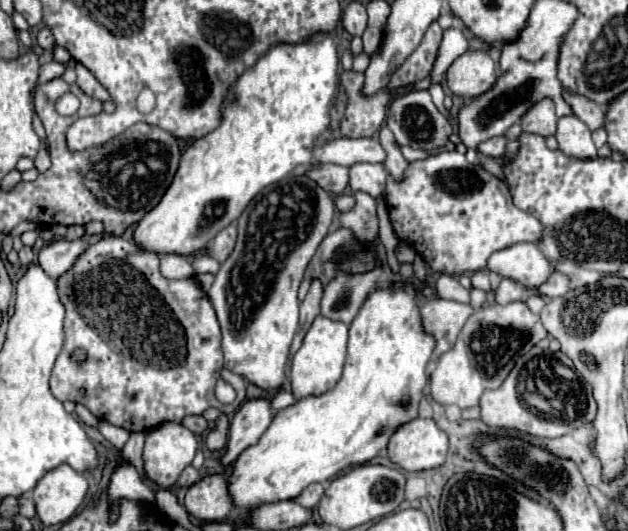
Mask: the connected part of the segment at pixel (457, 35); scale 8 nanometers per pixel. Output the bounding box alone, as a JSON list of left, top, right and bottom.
[430,28,468,84]

